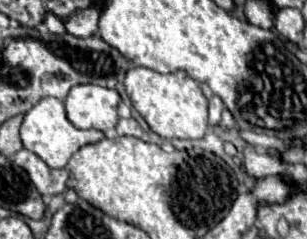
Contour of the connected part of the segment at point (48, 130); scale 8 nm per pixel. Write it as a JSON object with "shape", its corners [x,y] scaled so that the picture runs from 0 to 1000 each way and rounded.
{"shape":[[[134,410],[81,485],[68,510],[68,594],[75,619],[121,644],[160,703],[212,703],[225,661],[277,603],[322,594],[336,577],[336,552],[322,544],[257,544],[244,536],[212,477],[212,435],[186,410]]]}

